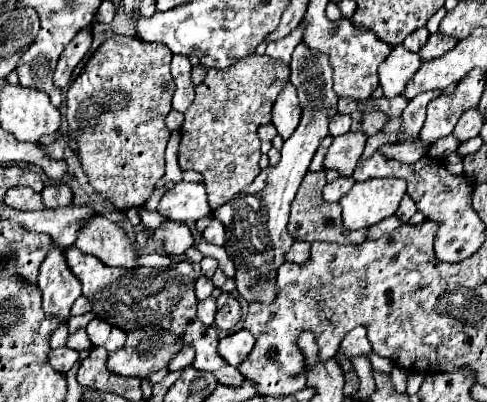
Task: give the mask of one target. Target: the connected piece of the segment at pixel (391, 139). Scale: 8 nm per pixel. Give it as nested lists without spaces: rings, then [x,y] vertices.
[[[379,132],[371,137],[368,137],[365,149],[363,151],[361,159],[367,159],[370,157],[375,151],[378,150],[379,147],[385,144],[395,144],[397,141],[397,133],[385,134],[383,132]]]

